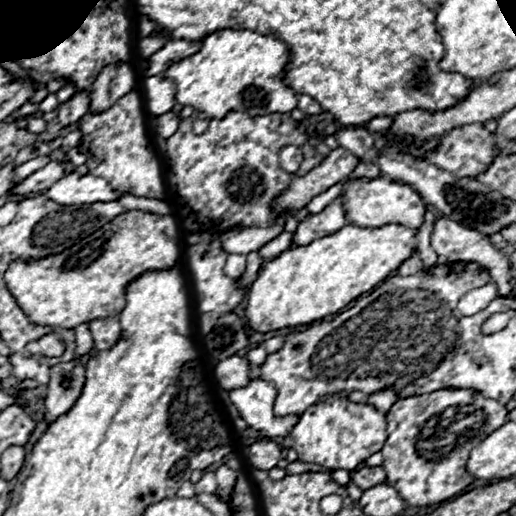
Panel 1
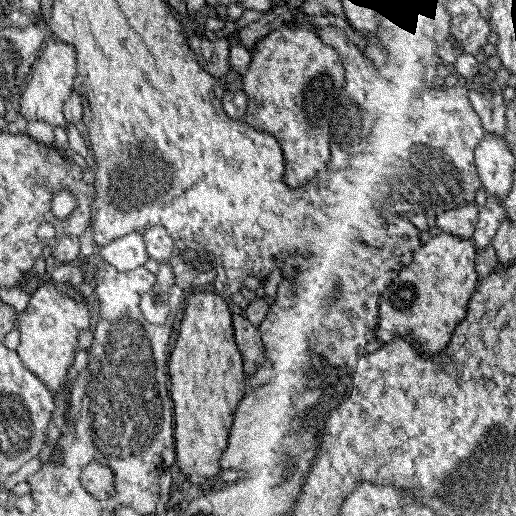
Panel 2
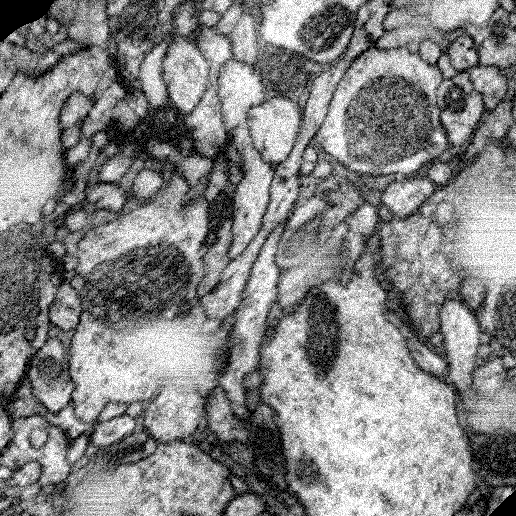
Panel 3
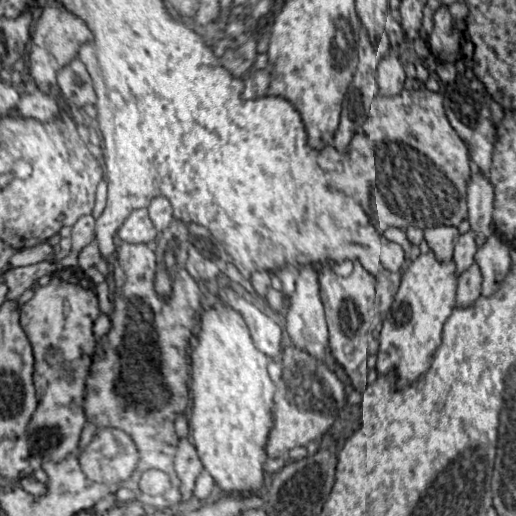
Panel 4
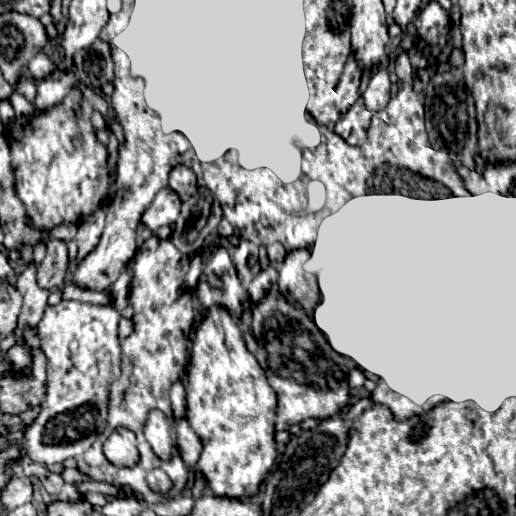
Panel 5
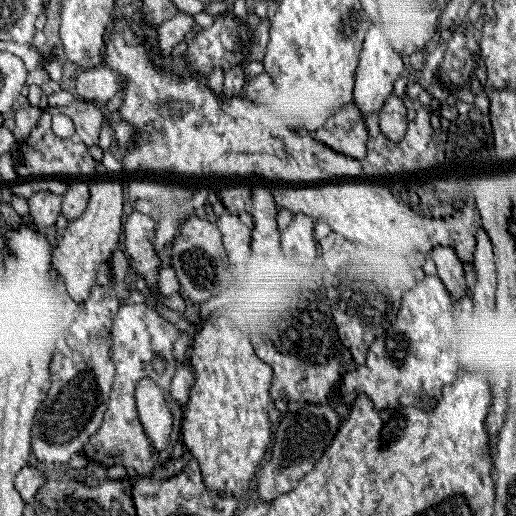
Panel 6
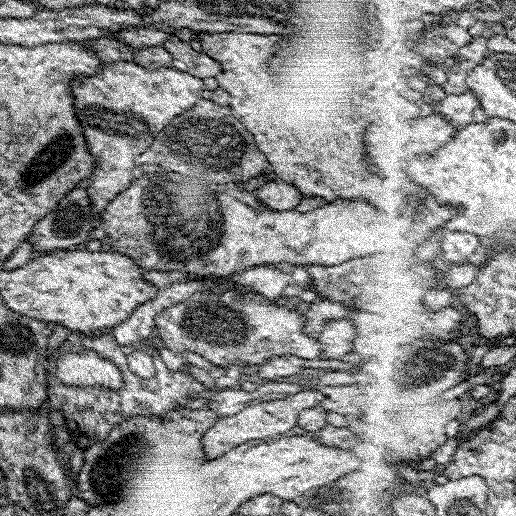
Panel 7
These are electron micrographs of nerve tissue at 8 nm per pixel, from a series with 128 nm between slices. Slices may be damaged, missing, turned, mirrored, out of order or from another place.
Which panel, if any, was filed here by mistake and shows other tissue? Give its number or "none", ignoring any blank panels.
3

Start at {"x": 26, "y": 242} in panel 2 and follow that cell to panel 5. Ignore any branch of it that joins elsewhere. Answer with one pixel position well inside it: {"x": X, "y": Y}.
{"x": 61, "y": 171}

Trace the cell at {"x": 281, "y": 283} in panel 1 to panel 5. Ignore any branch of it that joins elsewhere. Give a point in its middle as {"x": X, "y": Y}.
{"x": 229, "y": 403}

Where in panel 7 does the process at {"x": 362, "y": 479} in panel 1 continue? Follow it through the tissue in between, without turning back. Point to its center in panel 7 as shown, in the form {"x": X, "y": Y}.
{"x": 341, "y": 437}

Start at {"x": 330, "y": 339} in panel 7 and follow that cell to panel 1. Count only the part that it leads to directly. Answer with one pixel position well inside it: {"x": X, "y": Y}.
{"x": 255, "y": 401}

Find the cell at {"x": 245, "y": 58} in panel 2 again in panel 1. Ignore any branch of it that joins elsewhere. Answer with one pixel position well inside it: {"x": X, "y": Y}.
{"x": 40, "y": 228}

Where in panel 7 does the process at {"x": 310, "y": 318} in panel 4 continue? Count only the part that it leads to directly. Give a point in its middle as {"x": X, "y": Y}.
{"x": 276, "y": 194}

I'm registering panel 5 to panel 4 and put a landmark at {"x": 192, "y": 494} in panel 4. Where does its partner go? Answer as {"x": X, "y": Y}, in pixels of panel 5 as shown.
{"x": 193, "y": 495}

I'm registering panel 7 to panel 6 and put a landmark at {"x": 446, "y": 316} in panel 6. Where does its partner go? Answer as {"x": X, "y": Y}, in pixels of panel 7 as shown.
{"x": 171, "y": 75}

